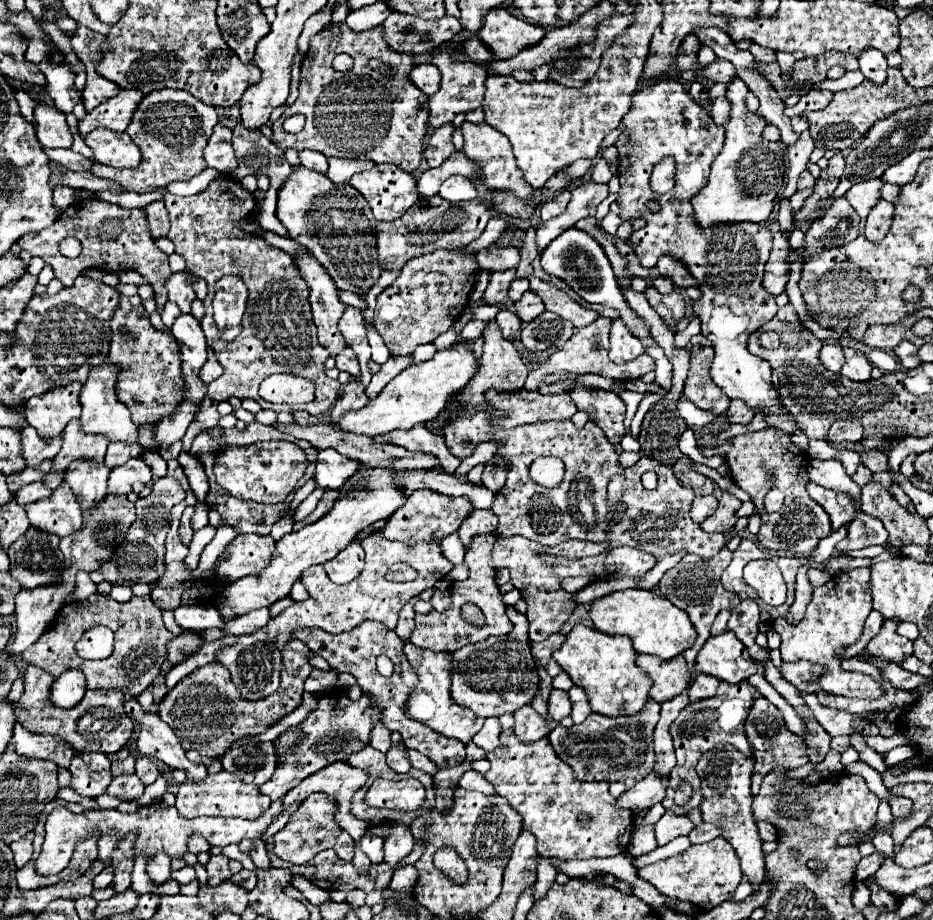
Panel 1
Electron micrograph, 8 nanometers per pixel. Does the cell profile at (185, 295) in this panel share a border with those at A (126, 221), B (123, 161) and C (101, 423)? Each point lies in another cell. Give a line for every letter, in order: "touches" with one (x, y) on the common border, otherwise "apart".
A: touches (165, 286)
B: apart
C: apart

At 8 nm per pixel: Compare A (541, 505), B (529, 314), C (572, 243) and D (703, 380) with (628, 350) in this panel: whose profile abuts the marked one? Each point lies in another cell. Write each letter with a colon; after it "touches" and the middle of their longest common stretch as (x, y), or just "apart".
A: apart
B: apart
C: touches (632, 333)
D: apart

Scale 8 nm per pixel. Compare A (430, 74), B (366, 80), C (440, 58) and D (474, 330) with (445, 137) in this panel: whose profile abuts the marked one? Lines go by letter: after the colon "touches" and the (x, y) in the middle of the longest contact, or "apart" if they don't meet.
A: apart
B: touches (424, 144)
C: touches (440, 125)
D: apart

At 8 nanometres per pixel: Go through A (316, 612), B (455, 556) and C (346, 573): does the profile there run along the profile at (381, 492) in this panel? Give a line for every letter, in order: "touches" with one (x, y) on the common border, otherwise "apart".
A: touches (307, 568)
B: apart
C: touches (346, 545)

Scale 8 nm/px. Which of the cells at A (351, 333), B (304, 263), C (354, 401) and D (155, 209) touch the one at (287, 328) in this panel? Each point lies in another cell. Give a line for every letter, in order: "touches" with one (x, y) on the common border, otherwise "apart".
A: apart
B: touches (310, 309)
C: touches (337, 398)
D: touches (168, 216)

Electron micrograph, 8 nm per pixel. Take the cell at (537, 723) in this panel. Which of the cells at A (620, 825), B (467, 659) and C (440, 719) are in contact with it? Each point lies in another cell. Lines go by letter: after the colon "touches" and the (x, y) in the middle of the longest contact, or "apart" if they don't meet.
A: touches (524, 741)
B: touches (521, 707)
C: apart

